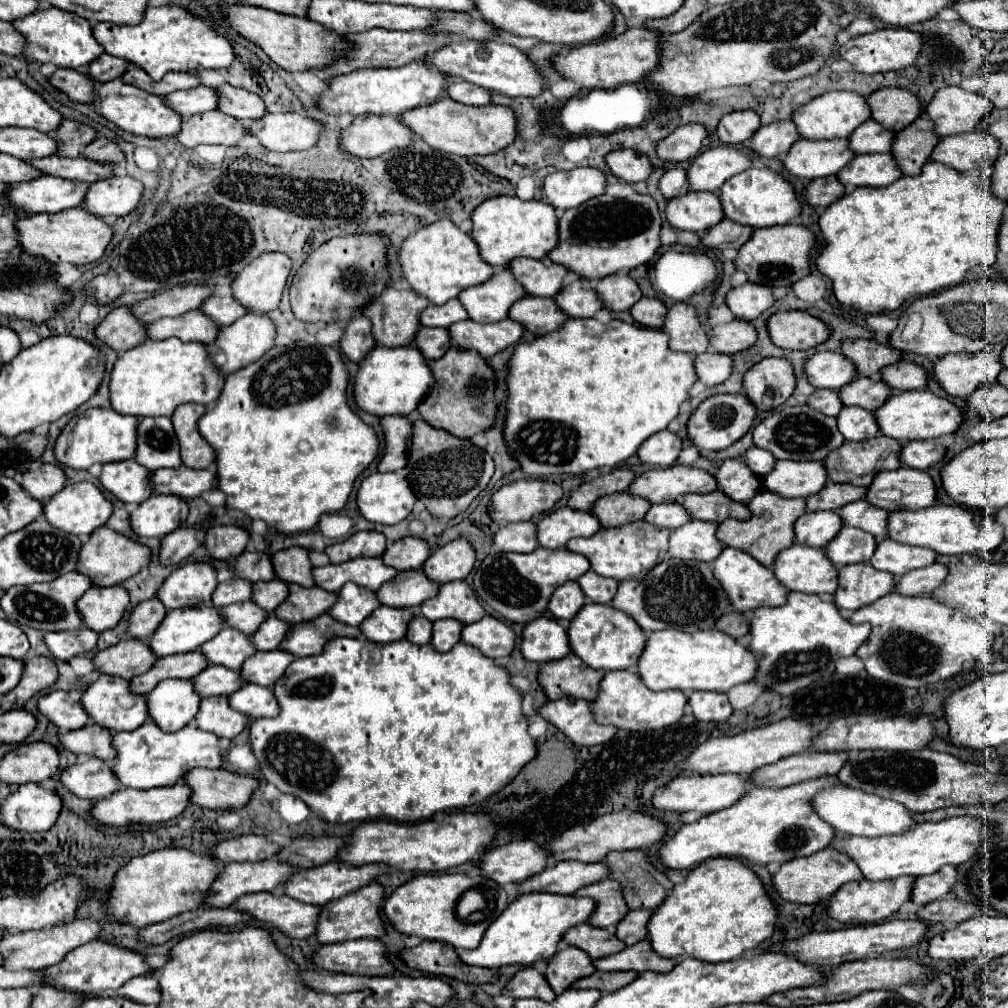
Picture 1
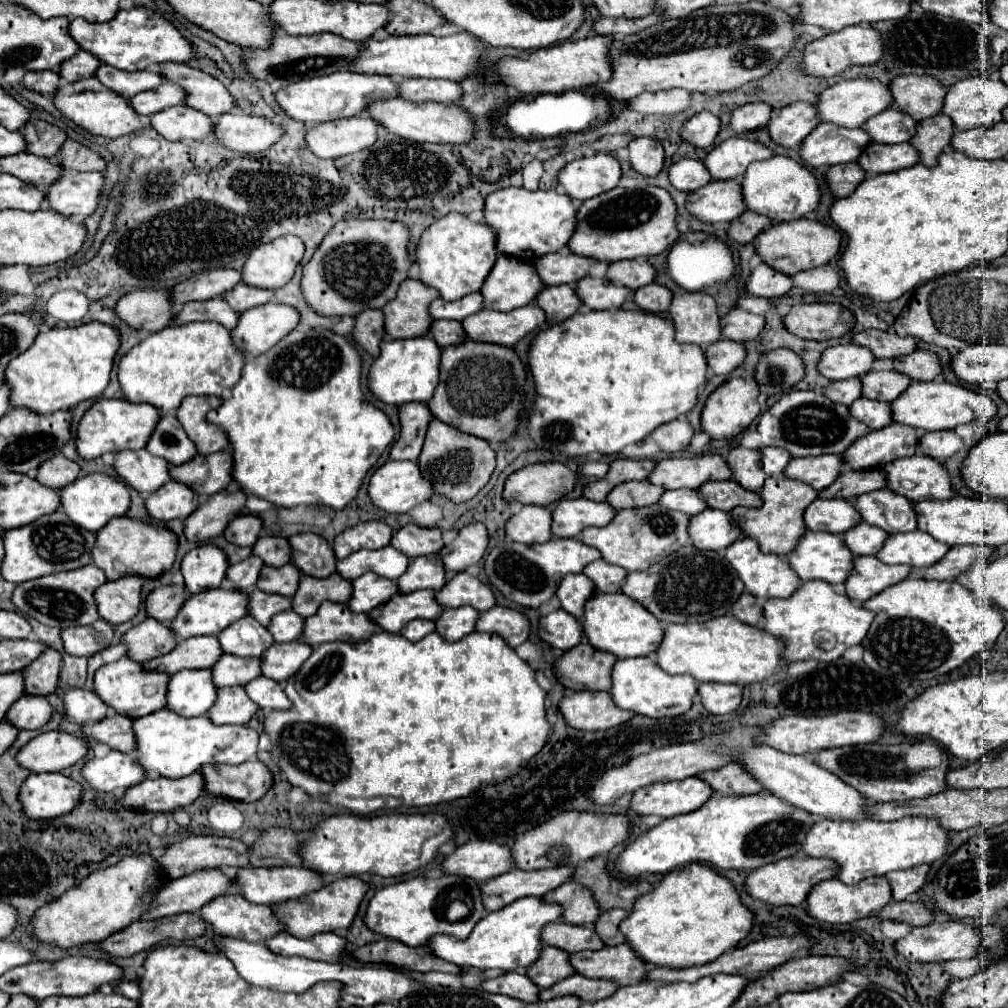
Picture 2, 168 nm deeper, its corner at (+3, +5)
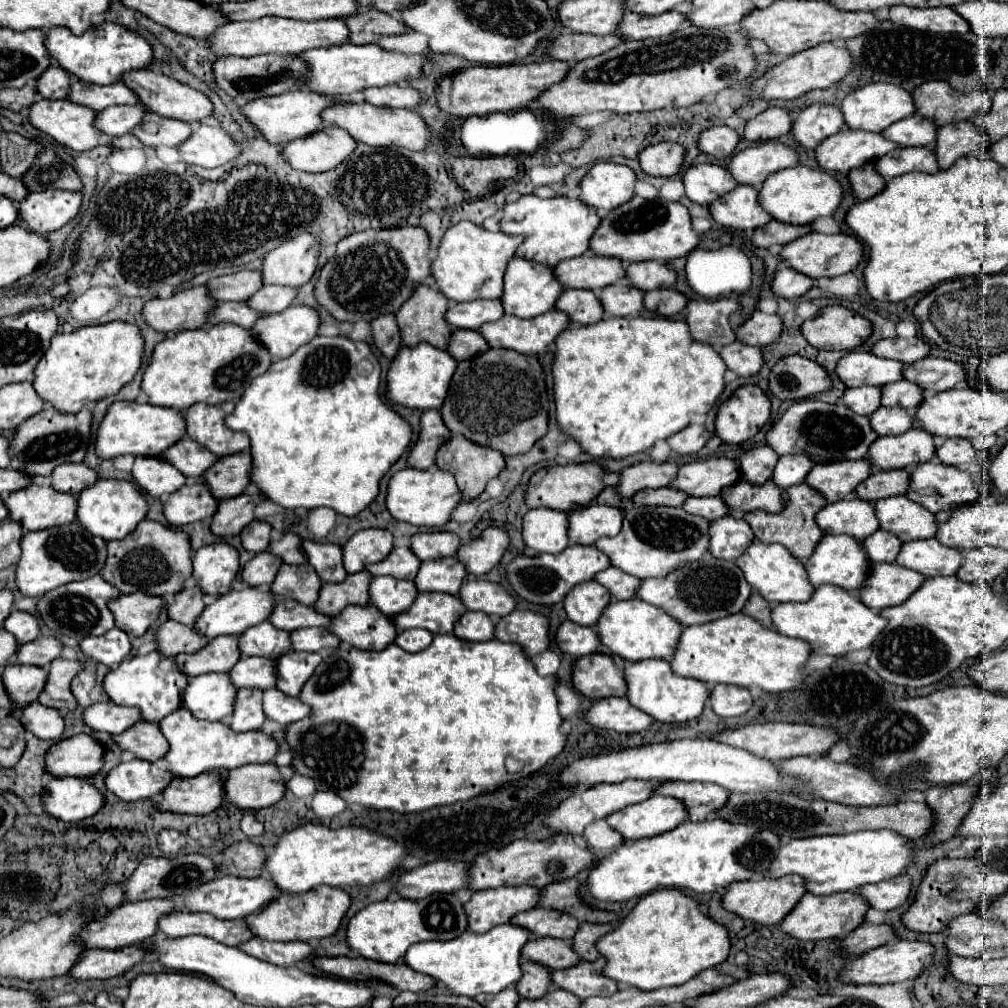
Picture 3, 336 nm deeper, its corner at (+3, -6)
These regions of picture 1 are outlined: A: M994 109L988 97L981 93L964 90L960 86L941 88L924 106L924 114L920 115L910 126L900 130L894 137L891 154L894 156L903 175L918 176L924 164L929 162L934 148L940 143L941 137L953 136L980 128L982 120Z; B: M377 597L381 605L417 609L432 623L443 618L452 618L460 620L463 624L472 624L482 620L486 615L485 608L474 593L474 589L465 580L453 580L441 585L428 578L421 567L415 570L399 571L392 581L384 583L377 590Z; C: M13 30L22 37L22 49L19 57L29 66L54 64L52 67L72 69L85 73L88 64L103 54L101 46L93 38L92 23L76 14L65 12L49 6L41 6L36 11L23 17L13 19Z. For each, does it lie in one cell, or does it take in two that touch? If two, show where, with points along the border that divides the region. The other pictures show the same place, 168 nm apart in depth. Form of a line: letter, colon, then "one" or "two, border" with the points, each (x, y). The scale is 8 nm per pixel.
A: two, border (924, 114), (932, 120), (934, 131), (940, 137)
B: two, border (440, 584), (436, 595), (430, 597), (416, 608)
C: one

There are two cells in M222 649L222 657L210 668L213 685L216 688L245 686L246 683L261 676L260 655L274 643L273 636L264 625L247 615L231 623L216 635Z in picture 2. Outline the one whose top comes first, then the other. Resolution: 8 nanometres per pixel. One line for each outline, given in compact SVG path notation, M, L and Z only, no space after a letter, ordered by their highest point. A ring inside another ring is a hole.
M247 615L231 623L216 635L222 654L237 657L258 657L274 643L273 636L264 625Z
M222 654L210 668L213 685L216 685L216 688L245 686L252 679L261 676L260 663L258 657Z

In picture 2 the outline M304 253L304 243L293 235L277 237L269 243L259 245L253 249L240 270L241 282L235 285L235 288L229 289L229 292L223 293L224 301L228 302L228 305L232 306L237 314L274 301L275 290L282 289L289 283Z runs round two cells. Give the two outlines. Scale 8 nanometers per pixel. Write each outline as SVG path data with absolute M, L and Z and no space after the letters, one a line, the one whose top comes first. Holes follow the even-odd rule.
M293 235L277 237L253 249L243 264L241 282L257 289L282 289L294 276L305 253L304 243Z
M239 282L235 288L229 289L229 292L223 293L224 301L228 302L236 310L237 314L248 311L252 307L265 305L273 300L274 291L269 289L257 289L257 287L245 285Z

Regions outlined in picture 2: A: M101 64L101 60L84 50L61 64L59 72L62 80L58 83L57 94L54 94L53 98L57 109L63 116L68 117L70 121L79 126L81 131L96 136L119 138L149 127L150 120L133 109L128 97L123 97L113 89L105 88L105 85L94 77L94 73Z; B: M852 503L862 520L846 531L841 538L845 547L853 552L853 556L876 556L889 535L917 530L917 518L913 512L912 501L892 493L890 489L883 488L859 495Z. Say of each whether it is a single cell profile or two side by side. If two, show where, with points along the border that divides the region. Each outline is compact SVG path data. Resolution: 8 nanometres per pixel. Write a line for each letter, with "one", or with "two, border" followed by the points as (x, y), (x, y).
A: two, border (93, 76), (73, 81), (62, 80)
B: two, border (862, 520), (879, 526), (888, 535)

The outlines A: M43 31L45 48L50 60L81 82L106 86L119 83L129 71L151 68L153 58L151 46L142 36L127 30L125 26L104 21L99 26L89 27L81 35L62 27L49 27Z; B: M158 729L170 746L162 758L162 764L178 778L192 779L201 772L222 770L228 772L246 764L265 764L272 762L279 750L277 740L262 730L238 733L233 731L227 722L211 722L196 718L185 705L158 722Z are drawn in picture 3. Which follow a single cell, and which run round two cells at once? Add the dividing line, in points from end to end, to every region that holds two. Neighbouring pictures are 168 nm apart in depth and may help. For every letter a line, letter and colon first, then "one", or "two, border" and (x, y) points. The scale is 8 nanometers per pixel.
A: one
B: one

